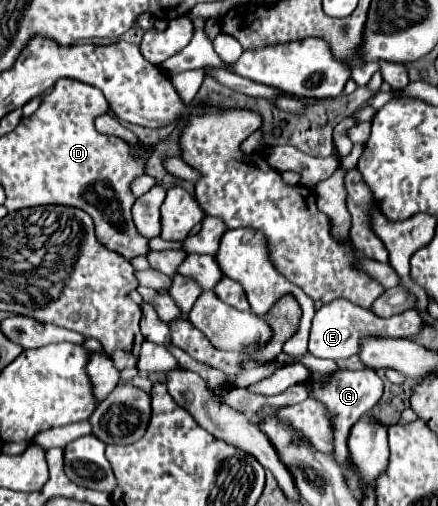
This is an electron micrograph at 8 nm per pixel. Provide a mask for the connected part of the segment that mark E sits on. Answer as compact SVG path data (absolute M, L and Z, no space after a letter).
M336 299L332 303L322 305L322 309L316 311L314 321L312 321L312 331L310 331L310 345L308 351L314 357L320 359L346 359L350 355L358 353L358 341L366 335L382 335L382 337L408 337L408 335L416 335L422 327L422 317L418 315L418 311L408 309L404 313L392 315L388 319L378 319L372 311L362 309L358 305L352 305L346 299Z

